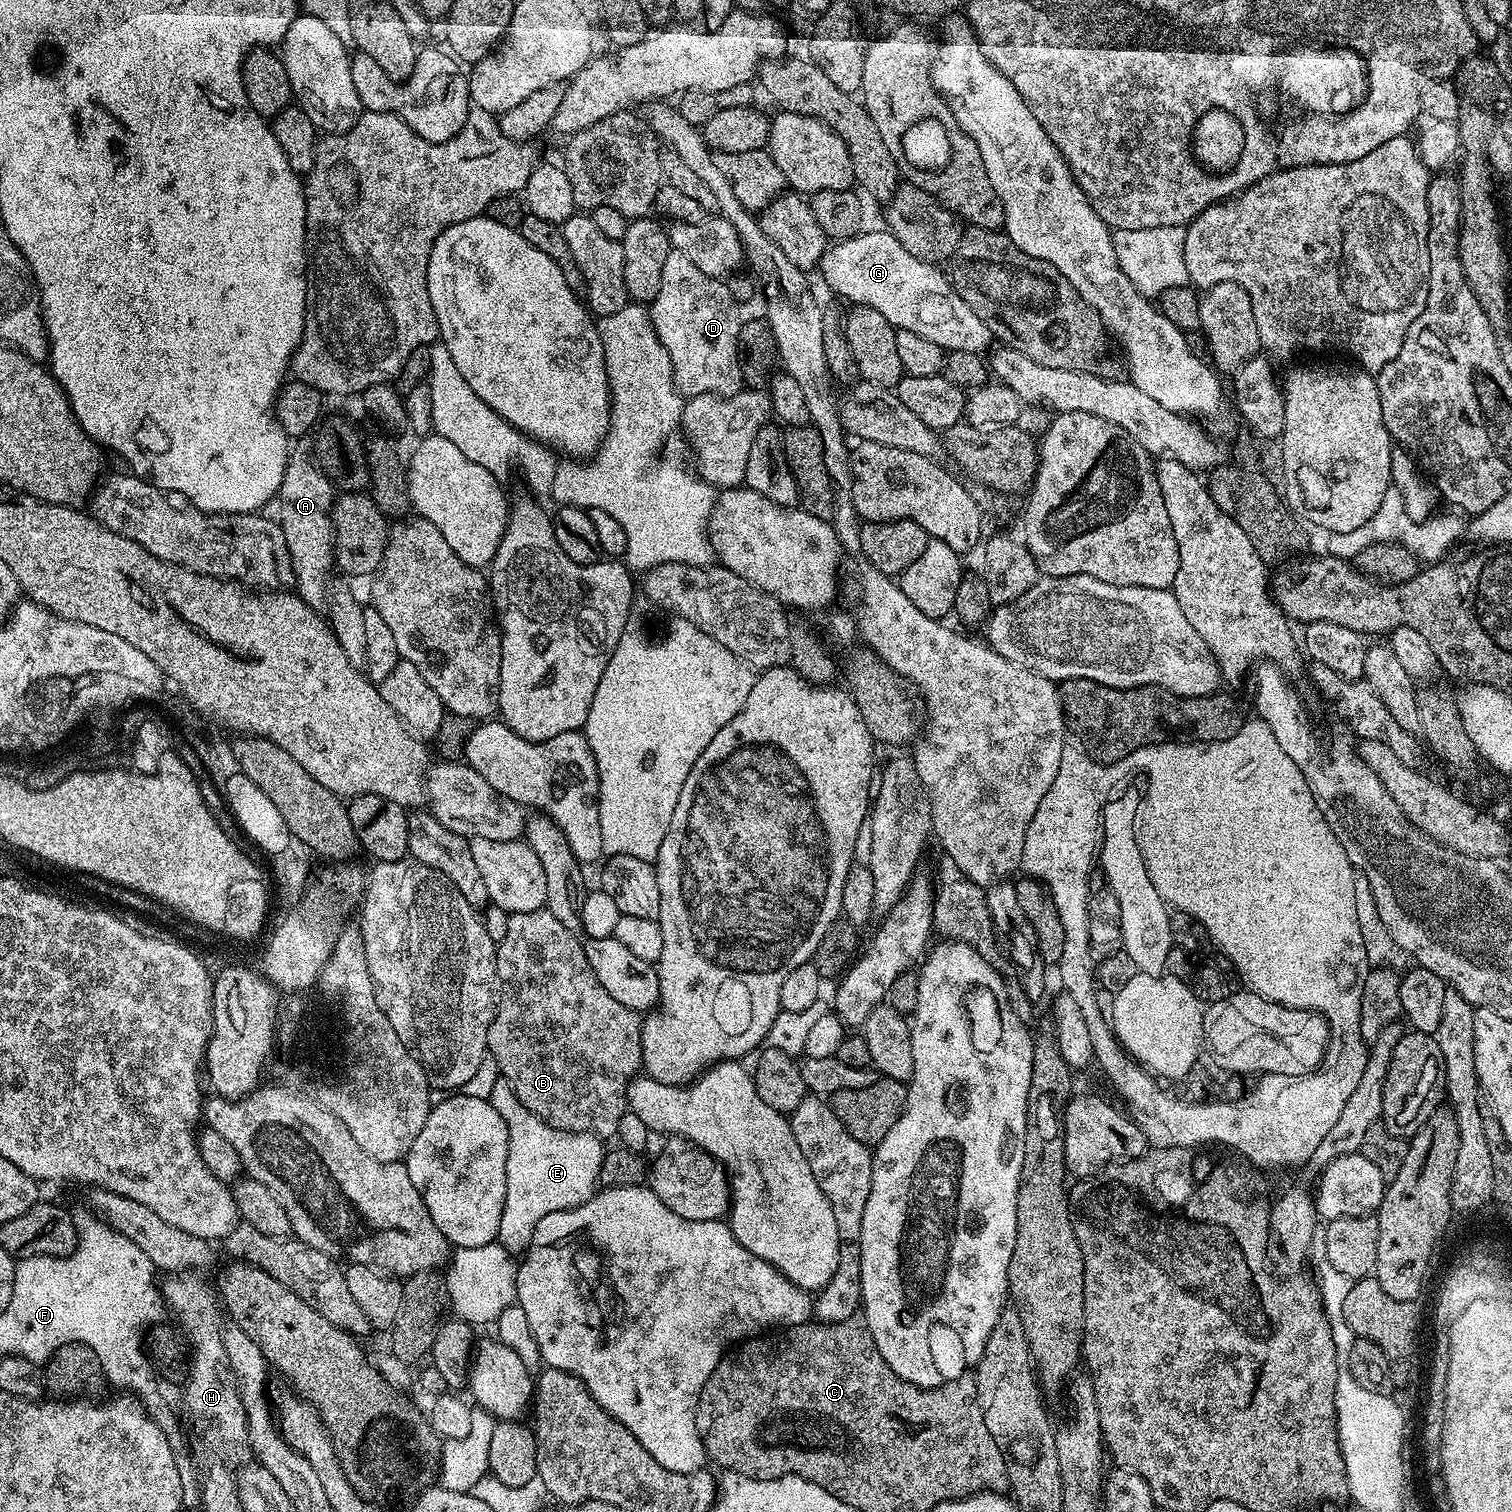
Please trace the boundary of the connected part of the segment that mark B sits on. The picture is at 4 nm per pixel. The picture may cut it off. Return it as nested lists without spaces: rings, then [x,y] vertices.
[[[547,910],[538,912],[514,912],[507,917],[504,924],[504,933],[498,936],[496,945],[496,982],[498,985],[498,999],[494,1022],[490,1022],[488,1035],[488,1054],[497,1062],[499,1075],[507,1080],[514,1090],[518,1102],[526,1106],[538,1118],[545,1120],[550,1126],[561,1128],[567,1132],[589,1132],[601,1138],[616,1136],[618,1122],[626,1114],[626,1097],[630,1092],[630,1085],[637,1079],[636,1071],[641,1071],[644,1062],[642,1038],[640,1037],[641,1017],[630,1011],[622,1002],[610,998],[610,993],[602,987],[602,982],[594,978],[594,970],[590,970],[590,962],[586,962],[585,945],[580,945],[581,937],[573,929],[566,927],[554,914]]]

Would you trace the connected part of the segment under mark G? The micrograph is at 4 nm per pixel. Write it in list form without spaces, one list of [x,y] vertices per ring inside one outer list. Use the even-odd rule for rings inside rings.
[[[886,228],[868,232],[864,230],[853,238],[833,243],[824,252],[818,265],[818,272],[821,272],[823,280],[838,295],[850,300],[848,302],[853,305],[864,304],[878,310],[878,314],[882,314],[897,331],[904,329],[912,334],[919,334],[945,352],[966,350],[967,353],[985,353],[985,349],[994,342],[988,324],[962,301],[961,296],[954,290],[951,279],[940,271],[942,270],[937,265],[915,258]]]

